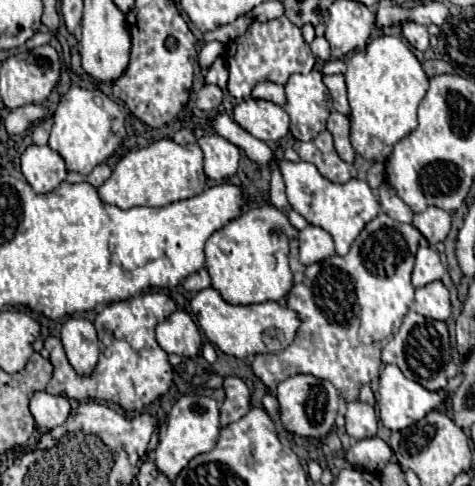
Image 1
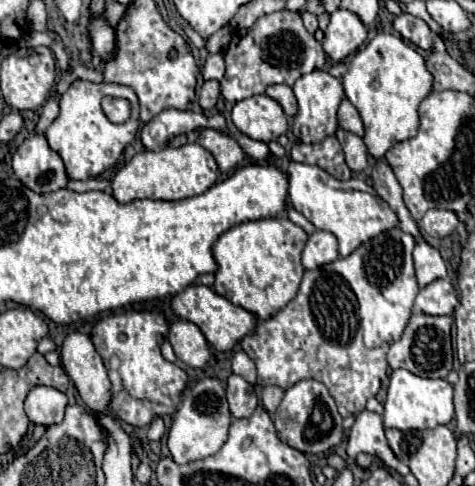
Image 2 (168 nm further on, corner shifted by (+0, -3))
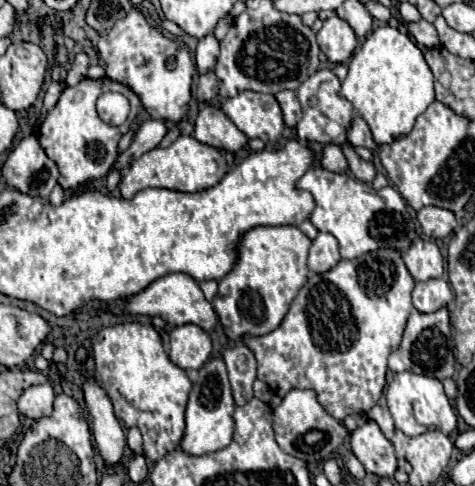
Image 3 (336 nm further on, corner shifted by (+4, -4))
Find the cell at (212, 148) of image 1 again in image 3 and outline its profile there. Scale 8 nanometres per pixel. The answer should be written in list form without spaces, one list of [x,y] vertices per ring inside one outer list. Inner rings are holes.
[[[202,106],[198,112],[194,128],[196,128],[194,138],[198,142],[210,144],[214,148],[238,152],[248,142],[244,132],[240,132],[232,124],[232,120],[216,106]]]

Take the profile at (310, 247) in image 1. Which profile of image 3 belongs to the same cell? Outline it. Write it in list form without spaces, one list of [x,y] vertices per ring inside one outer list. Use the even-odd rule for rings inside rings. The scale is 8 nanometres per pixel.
[[[320,232],[310,246],[310,256],[308,256],[308,268],[316,274],[324,274],[330,268],[334,268],[340,262],[340,252],[338,252],[338,240],[332,234]]]

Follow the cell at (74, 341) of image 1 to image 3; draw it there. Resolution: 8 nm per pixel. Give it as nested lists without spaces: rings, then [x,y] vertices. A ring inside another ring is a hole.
[[[86,380],[84,384],[84,398],[88,410],[92,414],[92,434],[104,464],[116,464],[122,460],[122,452],[126,448],[126,434],[118,418],[114,416],[112,402],[108,394],[98,386],[94,380]]]

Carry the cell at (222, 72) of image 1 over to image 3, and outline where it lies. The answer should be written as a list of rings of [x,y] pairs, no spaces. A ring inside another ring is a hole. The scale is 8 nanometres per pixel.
[[[208,34],[208,36],[200,38],[198,46],[196,46],[196,66],[198,66],[198,72],[204,74],[208,70],[214,70],[216,56],[218,56],[218,40],[214,38],[214,34]]]

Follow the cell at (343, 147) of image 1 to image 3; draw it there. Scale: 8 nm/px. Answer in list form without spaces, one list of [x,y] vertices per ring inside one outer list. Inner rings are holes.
[[[350,144],[342,146],[342,150],[344,150],[344,156],[346,156],[348,166],[350,166],[350,170],[354,172],[354,176],[356,176],[358,180],[370,184],[370,182],[374,180],[374,176],[376,176],[376,168],[374,168],[374,164],[362,160],[362,158],[354,152],[354,148],[352,148]]]

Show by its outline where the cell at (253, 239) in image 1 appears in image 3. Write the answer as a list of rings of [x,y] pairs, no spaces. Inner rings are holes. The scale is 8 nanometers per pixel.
[[[258,226],[246,232],[238,246],[238,262],[230,274],[218,282],[218,294],[212,300],[214,312],[220,318],[228,340],[238,342],[242,336],[264,336],[280,326],[298,290],[308,280],[308,248],[312,240],[298,226]]]

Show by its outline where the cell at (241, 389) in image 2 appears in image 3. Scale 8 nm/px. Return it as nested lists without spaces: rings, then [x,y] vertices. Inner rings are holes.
[[[244,344],[226,348],[222,358],[228,368],[234,400],[238,406],[242,406],[252,398],[252,382],[256,380],[256,358]]]

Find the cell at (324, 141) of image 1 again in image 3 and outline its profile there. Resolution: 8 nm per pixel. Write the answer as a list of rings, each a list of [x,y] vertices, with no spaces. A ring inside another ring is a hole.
[[[328,144],[328,146],[324,148],[320,162],[322,162],[322,166],[324,166],[326,170],[332,170],[332,172],[344,172],[344,170],[348,168],[346,158],[344,158],[344,154],[342,154],[342,148],[336,146],[336,144]]]

